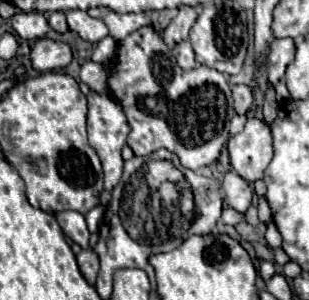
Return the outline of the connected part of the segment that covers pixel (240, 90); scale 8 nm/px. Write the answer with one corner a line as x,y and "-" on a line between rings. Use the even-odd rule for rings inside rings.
233,85
233,107
239,115
245,115
253,105
253,95
249,85

